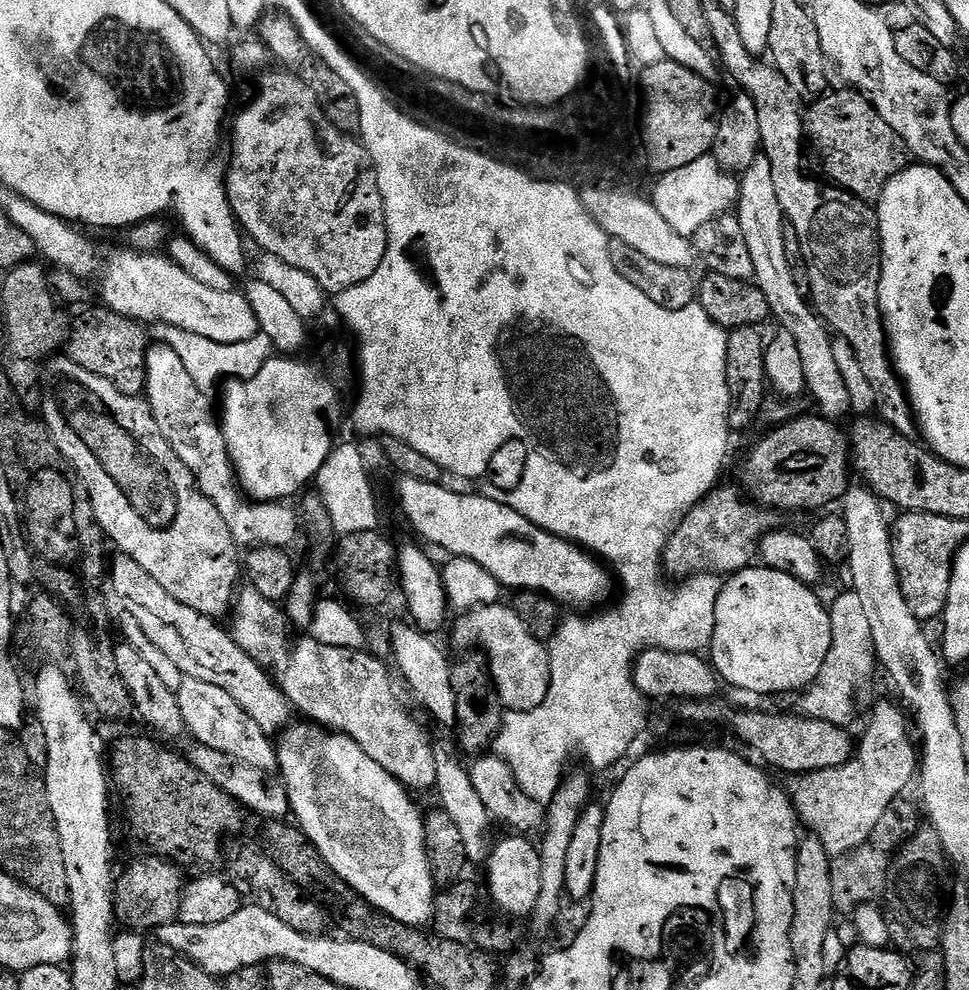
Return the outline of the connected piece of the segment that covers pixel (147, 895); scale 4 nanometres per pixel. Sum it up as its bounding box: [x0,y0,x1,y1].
[114,855,186,930]

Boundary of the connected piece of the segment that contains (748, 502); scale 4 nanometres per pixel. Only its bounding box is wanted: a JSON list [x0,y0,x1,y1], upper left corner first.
[662,486,777,578]

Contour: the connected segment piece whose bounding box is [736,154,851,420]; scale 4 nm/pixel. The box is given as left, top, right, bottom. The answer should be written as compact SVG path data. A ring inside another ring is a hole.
M762 154L757 155L750 167L744 170L739 181L740 194L736 215L739 218L739 226L742 227L742 234L745 235L746 246L749 247L750 258L753 259L754 283L762 290L773 319L776 318L780 324L778 326L796 342L809 397L814 398L819 406L817 409L827 419L842 420L842 417L851 413L848 389L832 353L831 333L794 278L786 248L786 217L775 193L769 160Z

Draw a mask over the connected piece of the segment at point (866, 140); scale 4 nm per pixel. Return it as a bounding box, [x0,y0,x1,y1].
[806,86,910,201]

